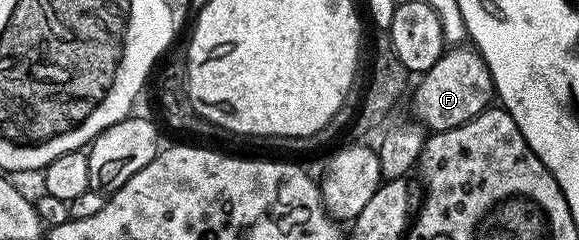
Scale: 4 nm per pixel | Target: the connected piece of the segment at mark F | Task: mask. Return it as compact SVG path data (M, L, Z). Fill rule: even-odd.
M451 46L444 51L441 59L418 77L419 85L415 88L415 97L411 100L414 119L431 132L448 132L450 128L461 126L485 109L492 107L495 96L495 83L489 74L489 66L483 57L471 46Z

